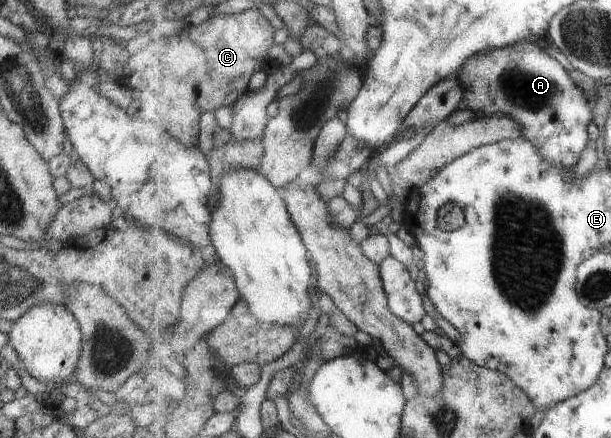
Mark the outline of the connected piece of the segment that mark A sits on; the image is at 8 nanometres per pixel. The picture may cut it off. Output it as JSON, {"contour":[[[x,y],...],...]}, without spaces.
{"contour":[[[522,42],[506,48],[497,48],[481,52],[470,57],[462,67],[459,77],[464,85],[466,96],[461,109],[470,109],[476,118],[490,118],[505,115],[518,121],[524,129],[524,135],[535,144],[549,162],[573,173],[579,157],[589,143],[589,125],[595,119],[595,100],[572,79],[571,73],[539,45]]]}

